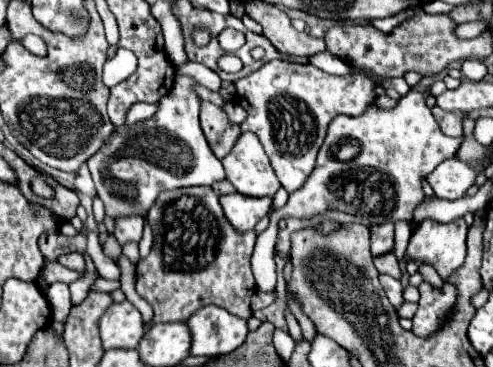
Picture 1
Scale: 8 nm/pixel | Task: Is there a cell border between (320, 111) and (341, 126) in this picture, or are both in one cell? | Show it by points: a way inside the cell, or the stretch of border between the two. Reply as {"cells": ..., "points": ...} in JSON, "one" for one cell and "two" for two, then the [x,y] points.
{"cells":"two","points":[[312,172],[316,168],[317,156],[321,146],[324,144],[330,123],[338,115],[362,115],[368,108],[368,105],[371,102],[375,102]]}

